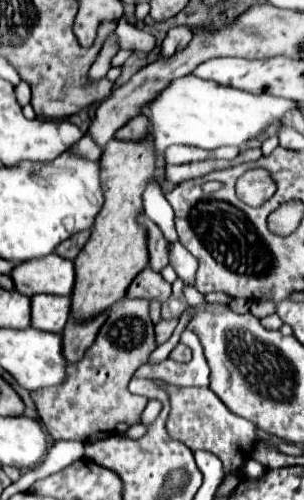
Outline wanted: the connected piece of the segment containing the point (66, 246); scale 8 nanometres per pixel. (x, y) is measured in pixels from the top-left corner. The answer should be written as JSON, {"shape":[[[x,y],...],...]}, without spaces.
{"shape":[[[80,231],[80,233],[72,235],[68,241],[62,241],[56,247],[56,253],[64,259],[74,259],[80,253],[80,249],[84,247],[84,243],[88,241],[88,235],[90,235],[90,231]]]}

